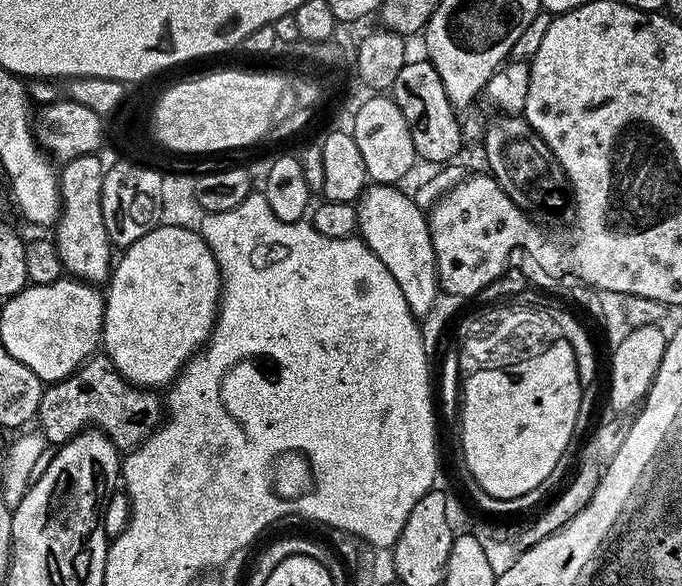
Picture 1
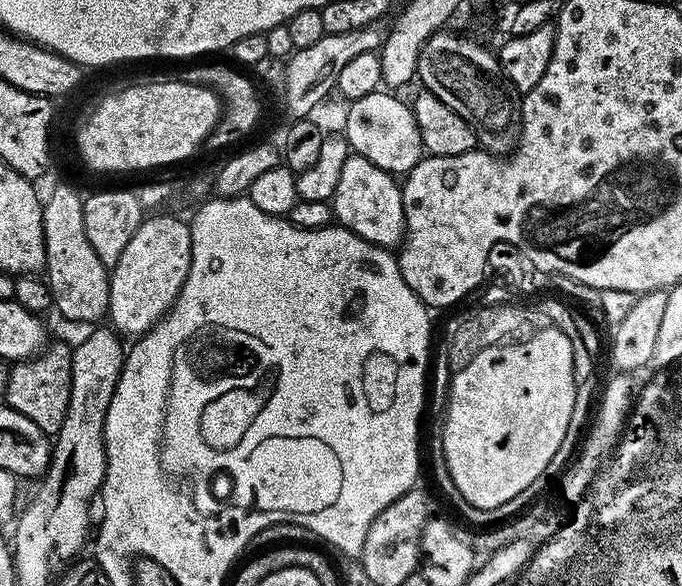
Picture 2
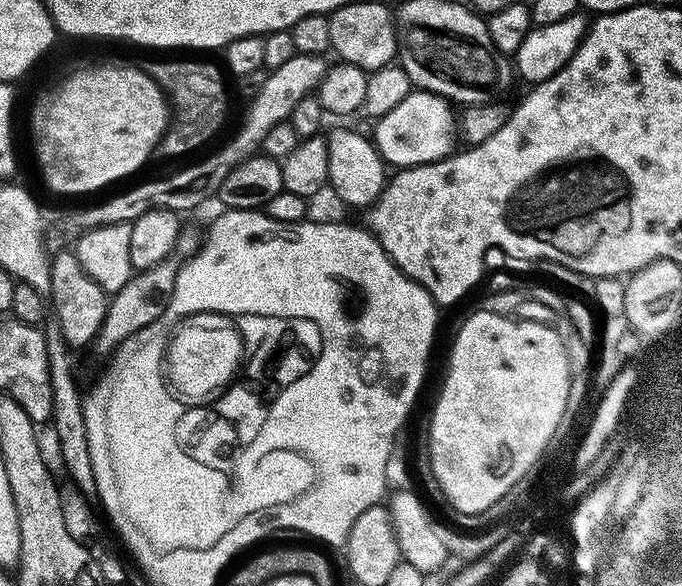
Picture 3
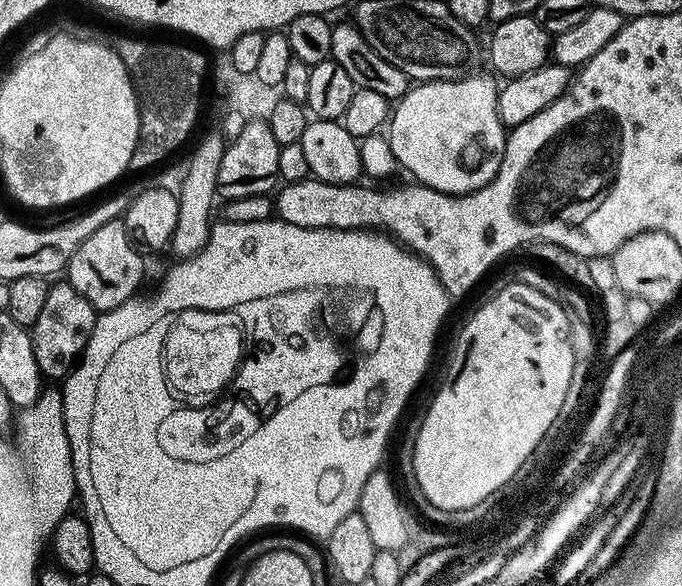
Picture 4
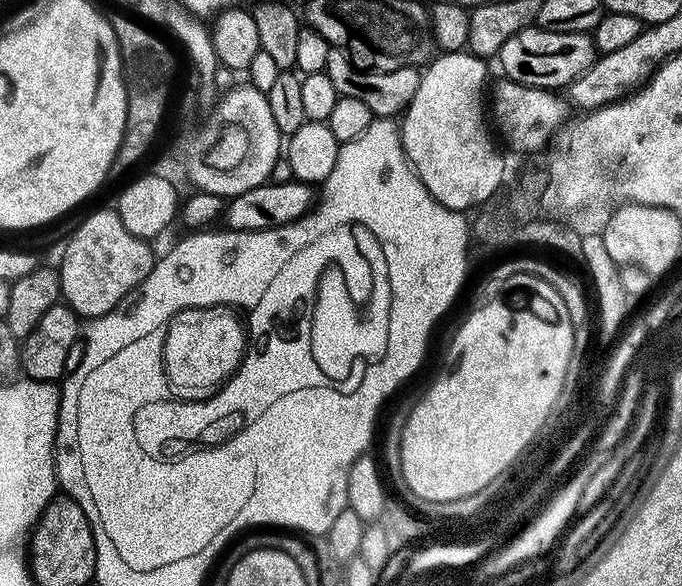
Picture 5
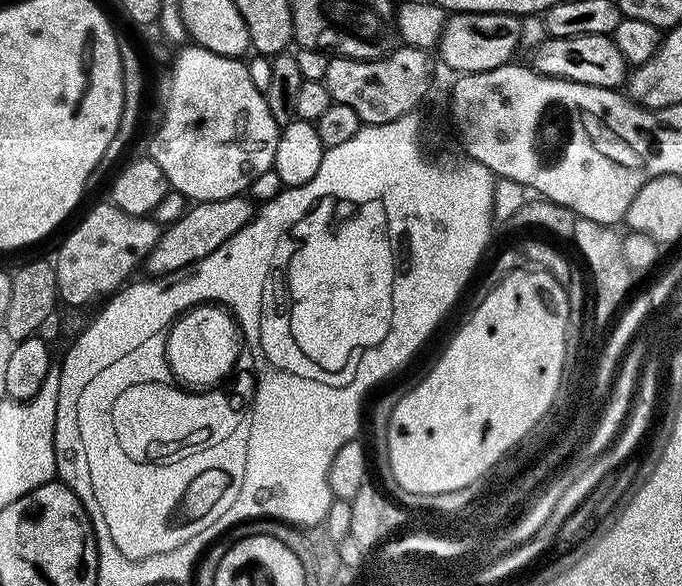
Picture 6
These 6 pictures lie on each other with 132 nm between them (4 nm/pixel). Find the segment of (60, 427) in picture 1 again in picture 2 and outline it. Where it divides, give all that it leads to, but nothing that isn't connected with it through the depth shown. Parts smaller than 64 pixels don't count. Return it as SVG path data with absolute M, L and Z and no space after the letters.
M49 343L39 354L11 365L8 373L6 403L26 418L30 418L44 433L59 432L68 409L72 385L72 348Z

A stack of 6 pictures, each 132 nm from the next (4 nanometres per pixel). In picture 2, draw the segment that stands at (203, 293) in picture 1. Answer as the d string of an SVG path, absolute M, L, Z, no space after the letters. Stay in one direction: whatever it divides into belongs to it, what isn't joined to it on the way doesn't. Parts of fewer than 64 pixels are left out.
M152 214L138 226L138 230L130 242L126 242L126 248L118 258L116 264L111 265L110 279L110 302L108 303L108 316L110 324L117 333L136 332L143 334L152 329L162 319L172 303L178 298L182 286L186 282L186 274L190 270L190 254L192 243L190 242L190 227L179 220L176 214Z

